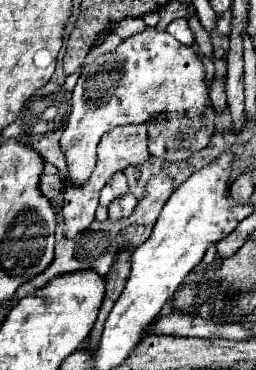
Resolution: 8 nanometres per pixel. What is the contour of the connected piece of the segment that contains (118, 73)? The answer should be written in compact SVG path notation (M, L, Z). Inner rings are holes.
M147 27L145 31L123 39L115 51L103 53L95 61L83 67L83 73L73 89L73 111L65 127L65 133L61 137L61 149L65 153L67 167L71 173L67 185L83 185L89 179L95 167L97 143L111 127L129 125L129 123L135 125L147 123L151 155L167 161L183 161L189 159L195 151L201 151L209 145L211 135L215 131L213 117L215 117L215 109L209 99L209 87L205 83L205 67L199 55L191 47L179 43L167 31L157 31ZM161 113L165 117L165 123L155 123L155 119Z

